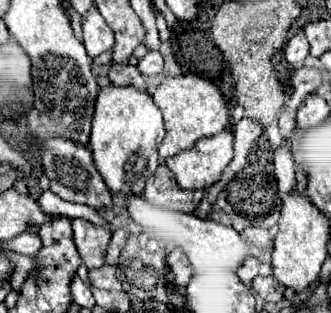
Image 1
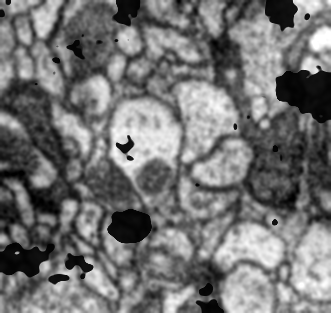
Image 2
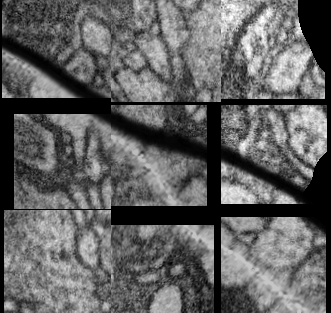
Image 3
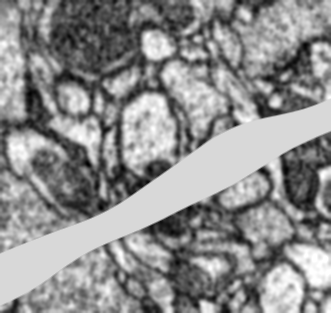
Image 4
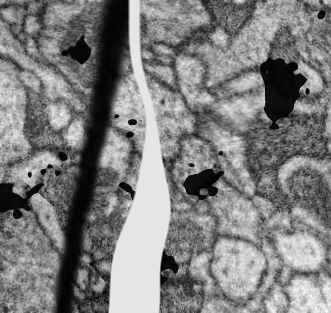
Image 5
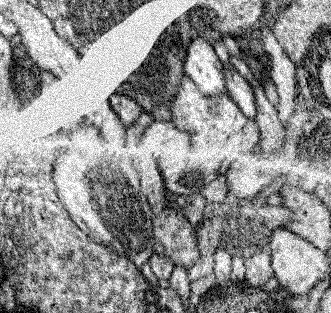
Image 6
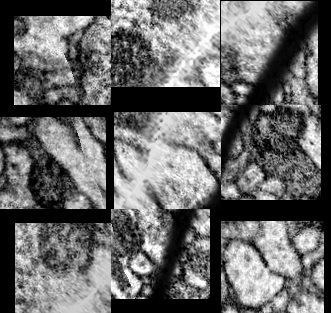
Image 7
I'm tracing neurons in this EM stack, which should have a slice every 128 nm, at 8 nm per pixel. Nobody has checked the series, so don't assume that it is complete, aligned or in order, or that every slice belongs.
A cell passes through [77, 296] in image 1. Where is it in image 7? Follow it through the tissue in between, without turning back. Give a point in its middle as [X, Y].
[141, 265]

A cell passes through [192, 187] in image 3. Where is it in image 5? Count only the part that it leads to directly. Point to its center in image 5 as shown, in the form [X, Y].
[305, 253]

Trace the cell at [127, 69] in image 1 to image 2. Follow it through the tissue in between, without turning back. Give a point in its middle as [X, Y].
[157, 87]

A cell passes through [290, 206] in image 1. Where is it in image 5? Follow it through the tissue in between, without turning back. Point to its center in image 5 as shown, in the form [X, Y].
[317, 307]

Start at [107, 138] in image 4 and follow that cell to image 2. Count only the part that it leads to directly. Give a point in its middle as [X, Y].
[87, 224]

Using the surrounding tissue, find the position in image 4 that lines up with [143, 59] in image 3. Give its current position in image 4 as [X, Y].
[196, 47]

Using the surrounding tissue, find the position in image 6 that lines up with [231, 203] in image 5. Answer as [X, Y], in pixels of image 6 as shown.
[292, 203]

